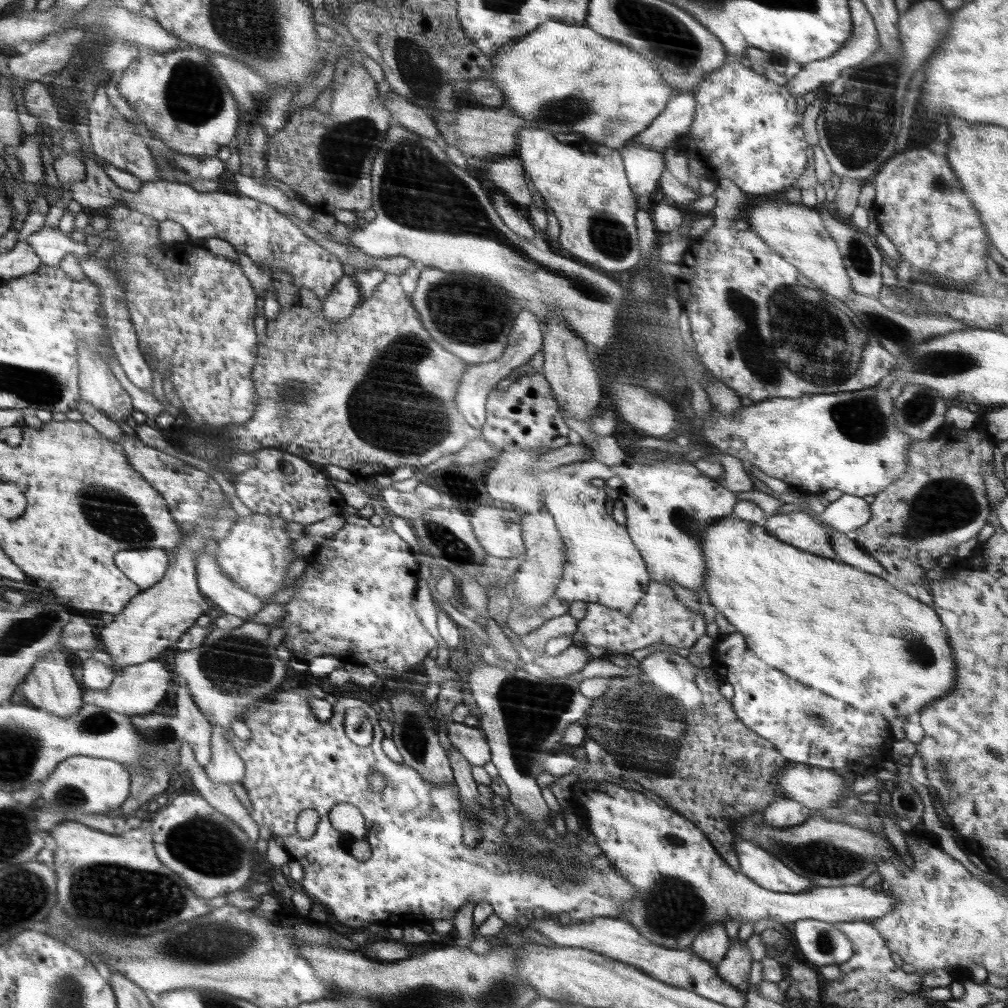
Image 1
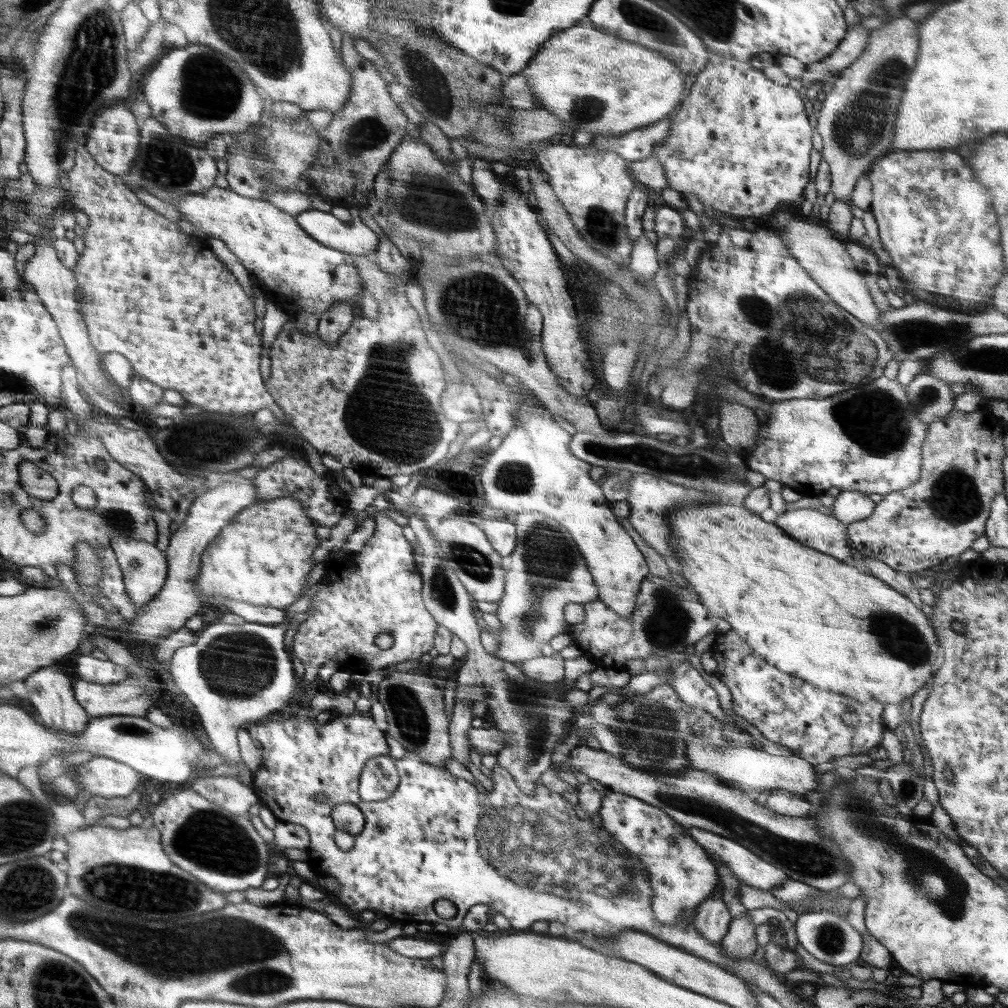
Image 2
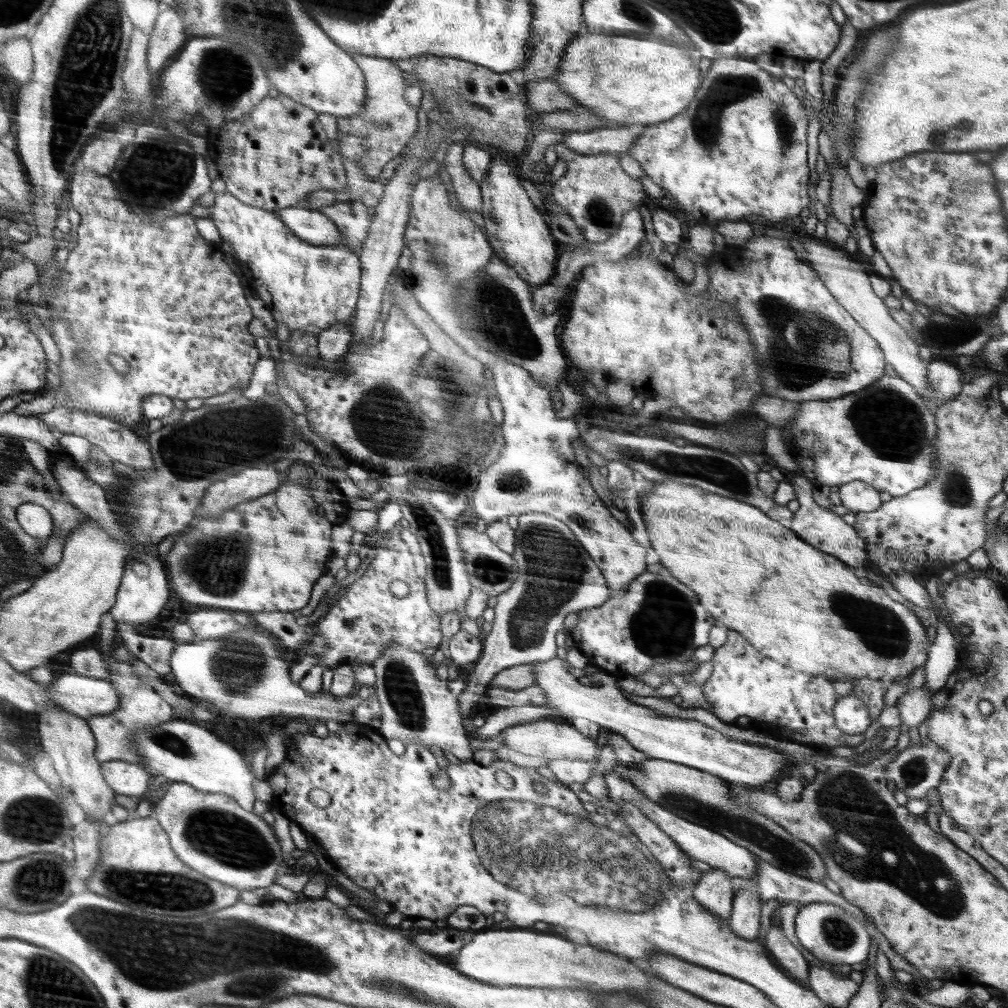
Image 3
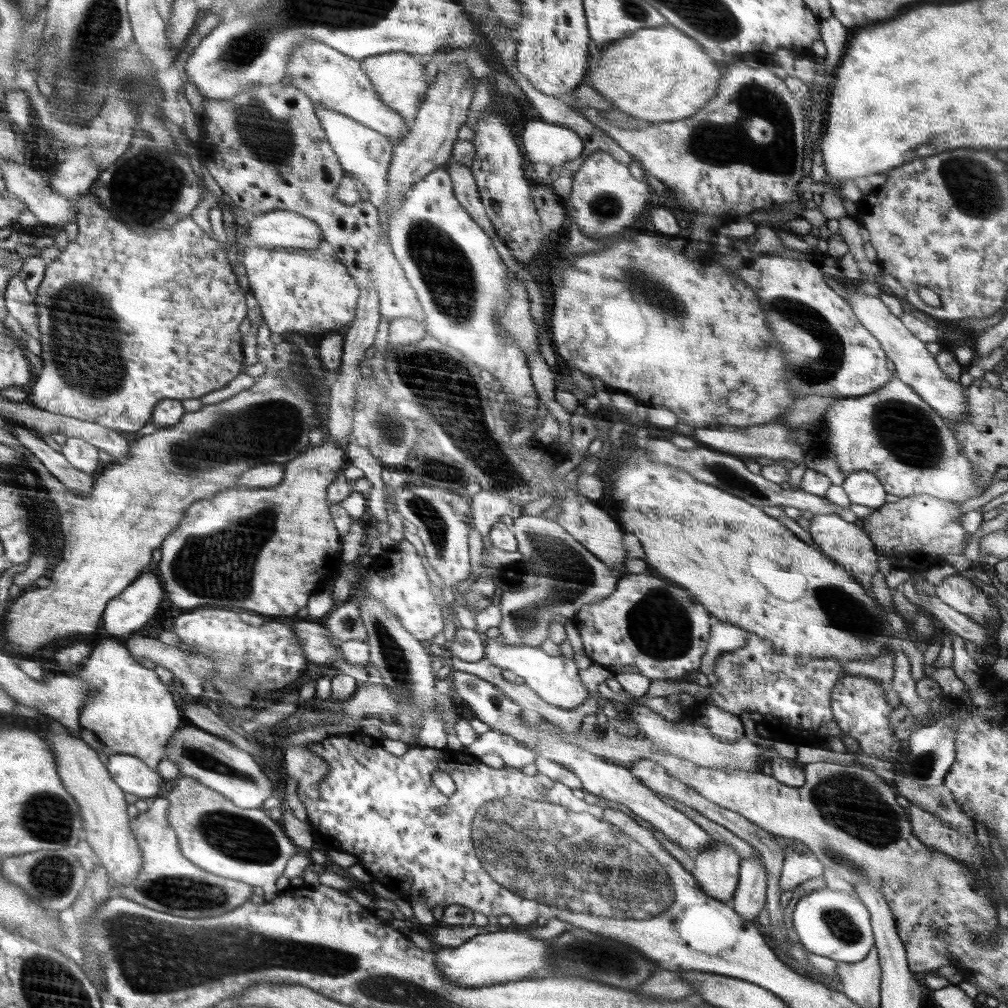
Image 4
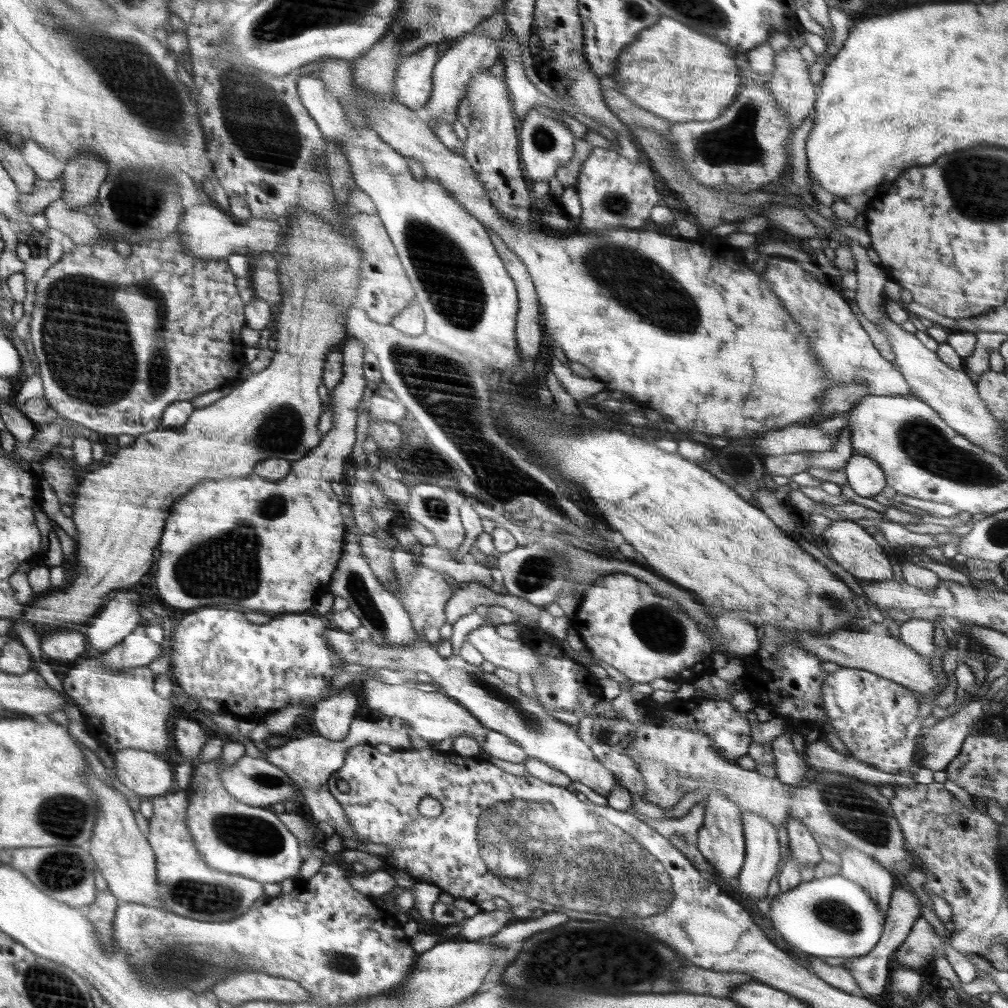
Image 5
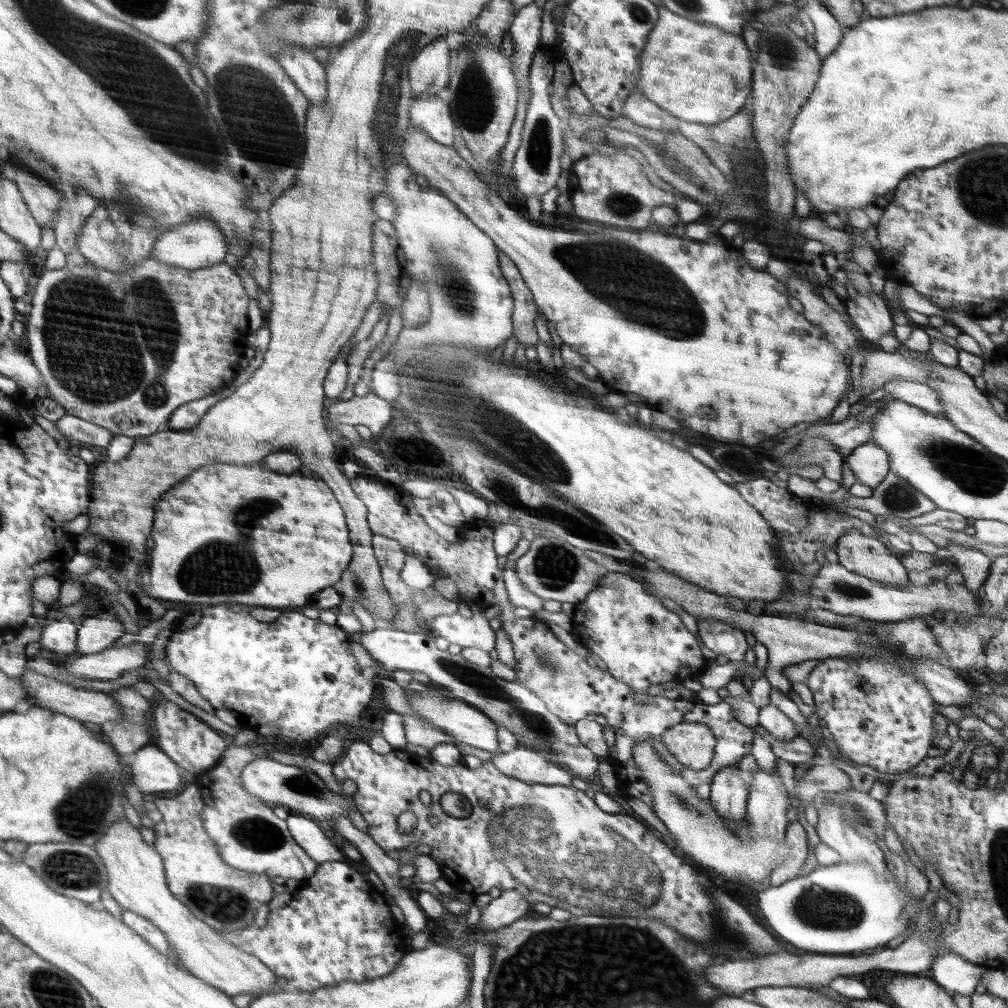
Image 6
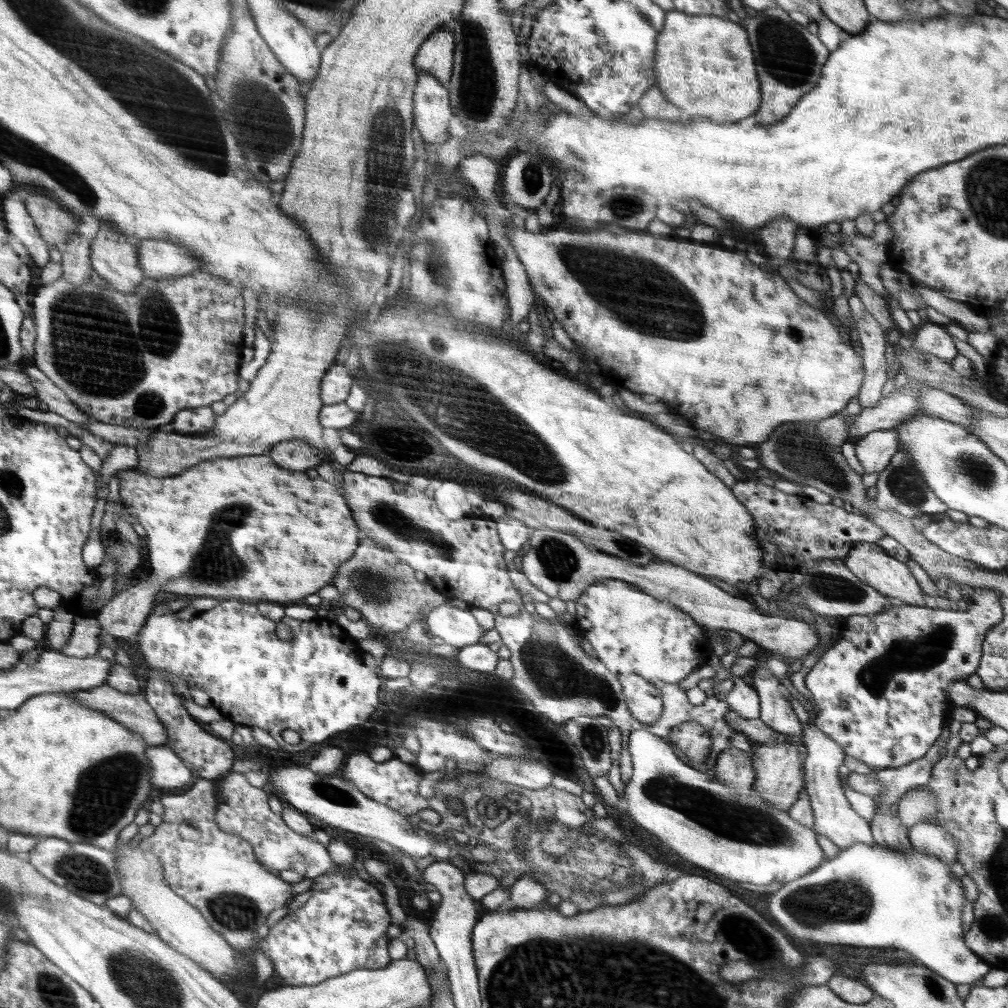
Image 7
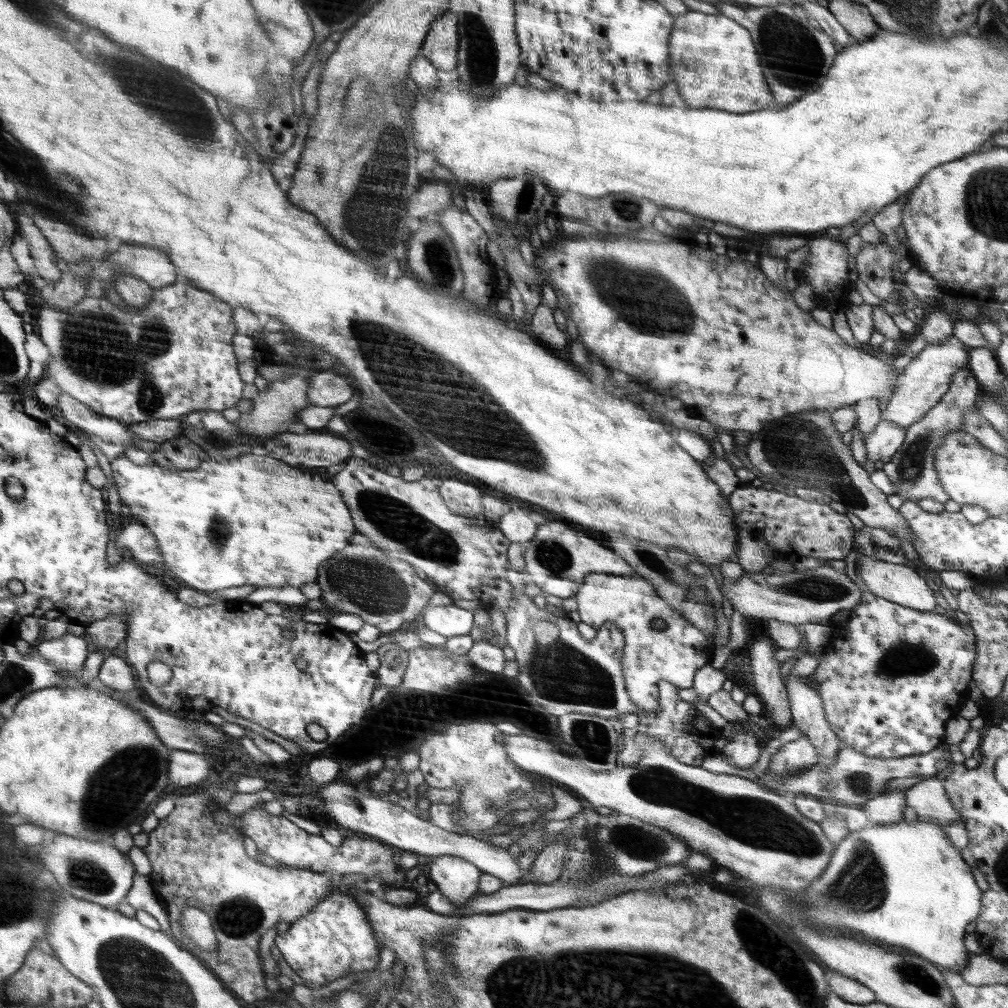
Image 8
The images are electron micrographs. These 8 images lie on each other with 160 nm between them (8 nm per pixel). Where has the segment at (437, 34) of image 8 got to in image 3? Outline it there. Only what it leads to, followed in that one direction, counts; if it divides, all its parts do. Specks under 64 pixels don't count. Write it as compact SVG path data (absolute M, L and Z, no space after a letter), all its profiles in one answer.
M356 53L352 54L352 57L356 60L358 67L365 73L368 92L361 113L350 117L337 117L337 139L342 139L346 135L358 135L358 137L366 139L365 153L361 156L361 159L357 160L357 164L363 170L365 176L370 179L378 179L382 170L386 170L386 166L390 166L390 160L396 158L402 152L402 148L406 146L410 136L416 132L418 116L416 116L416 110L412 110L406 104L406 100L402 98L402 92L404 92L408 82L404 84L402 72L392 64L392 60Z

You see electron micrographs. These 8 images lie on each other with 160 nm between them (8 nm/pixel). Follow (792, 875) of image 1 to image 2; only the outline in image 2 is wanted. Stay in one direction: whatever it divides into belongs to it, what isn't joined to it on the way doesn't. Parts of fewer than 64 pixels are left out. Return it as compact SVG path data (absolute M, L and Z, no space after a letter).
M685 826L685 829L699 845L705 848L716 867L726 866L741 883L770 891L782 886L789 878L783 870L762 860L757 854L730 838L724 838L698 827Z

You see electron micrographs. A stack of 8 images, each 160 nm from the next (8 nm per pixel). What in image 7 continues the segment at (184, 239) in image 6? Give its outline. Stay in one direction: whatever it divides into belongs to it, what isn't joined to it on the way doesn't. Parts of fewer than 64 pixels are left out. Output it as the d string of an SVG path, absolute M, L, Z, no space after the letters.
M168 240L138 242L139 262L145 277L174 278L197 271L200 262L184 246Z

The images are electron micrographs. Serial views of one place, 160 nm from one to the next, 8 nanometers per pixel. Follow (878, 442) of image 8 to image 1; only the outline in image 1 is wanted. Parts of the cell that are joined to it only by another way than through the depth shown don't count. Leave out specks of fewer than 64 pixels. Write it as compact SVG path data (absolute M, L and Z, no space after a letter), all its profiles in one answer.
M852 494L840 496L828 504L826 510L817 516L818 520L840 533L860 529L871 518L870 505L862 497Z

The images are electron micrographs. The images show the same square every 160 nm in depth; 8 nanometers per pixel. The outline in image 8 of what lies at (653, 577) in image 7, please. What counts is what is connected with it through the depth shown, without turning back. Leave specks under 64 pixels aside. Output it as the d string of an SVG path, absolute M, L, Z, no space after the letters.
M552 520L536 530L534 538L529 541L529 546L524 554L525 570L529 580L539 586L543 594L553 594L562 599L574 597L578 588L585 582L585 577L590 573L617 574L630 576L635 574L624 558L616 556L612 550L600 546L596 540L588 538L582 532L570 530L568 526Z

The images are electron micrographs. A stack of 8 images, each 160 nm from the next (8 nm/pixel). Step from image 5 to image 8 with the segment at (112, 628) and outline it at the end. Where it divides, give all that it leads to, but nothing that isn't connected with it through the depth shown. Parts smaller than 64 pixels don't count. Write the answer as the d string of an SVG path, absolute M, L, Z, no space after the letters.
M68 633L60 638L45 640L34 650L60 670L78 671L88 656L88 644L84 637Z

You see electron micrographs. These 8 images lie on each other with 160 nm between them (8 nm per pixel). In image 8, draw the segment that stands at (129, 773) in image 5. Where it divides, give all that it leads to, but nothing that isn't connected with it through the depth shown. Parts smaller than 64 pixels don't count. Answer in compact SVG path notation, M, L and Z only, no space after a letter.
M173 749L169 761L170 782L175 786L198 784L208 776L212 768L204 756L185 750Z

